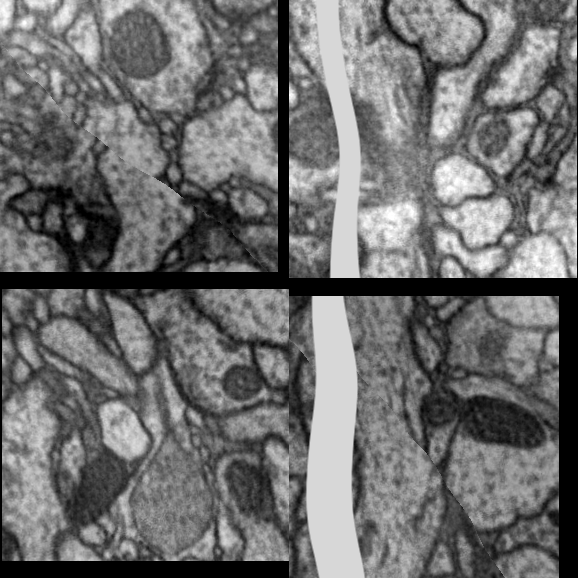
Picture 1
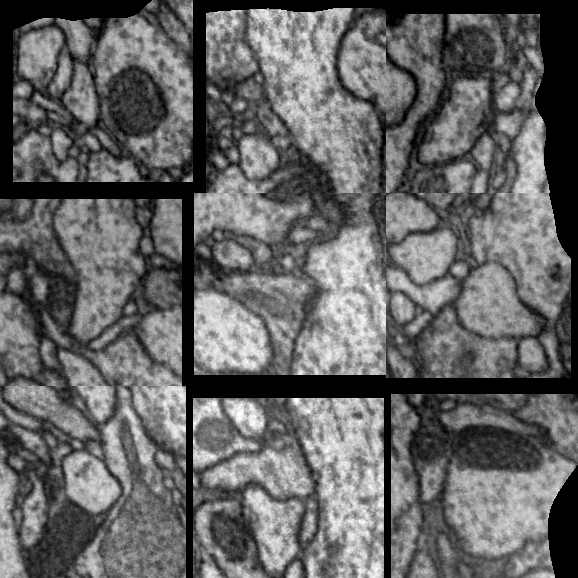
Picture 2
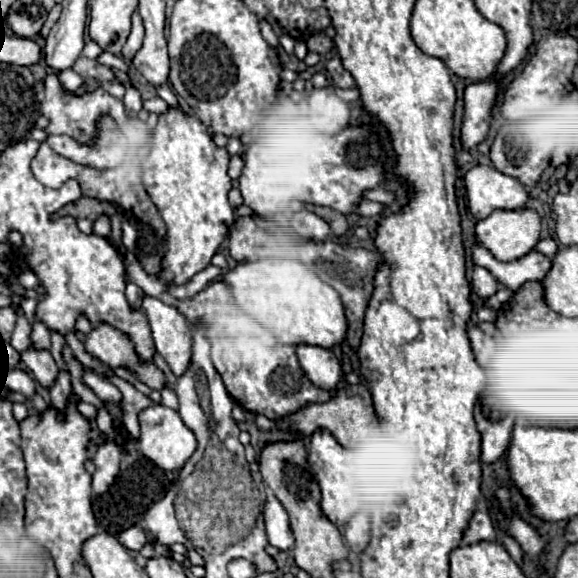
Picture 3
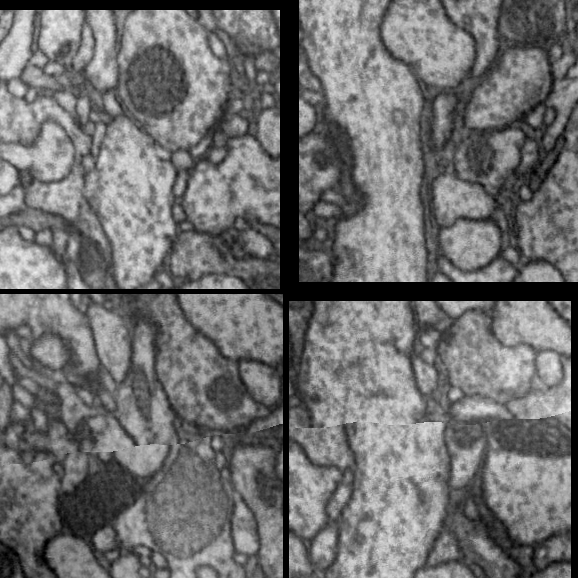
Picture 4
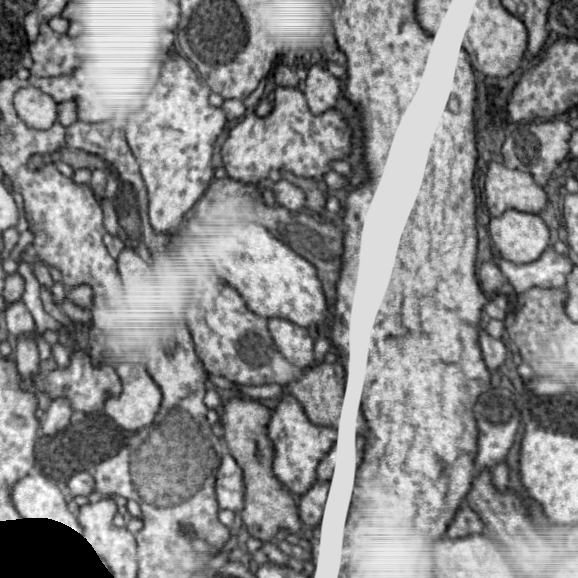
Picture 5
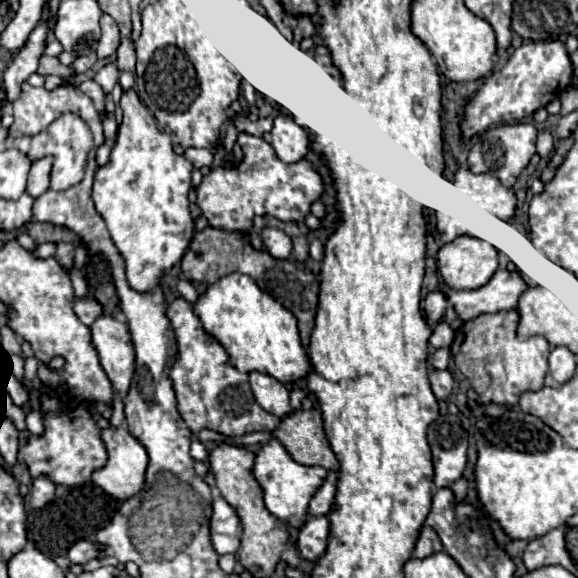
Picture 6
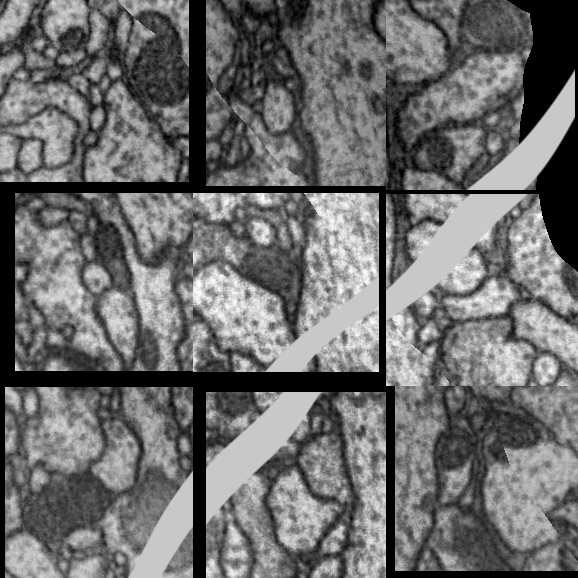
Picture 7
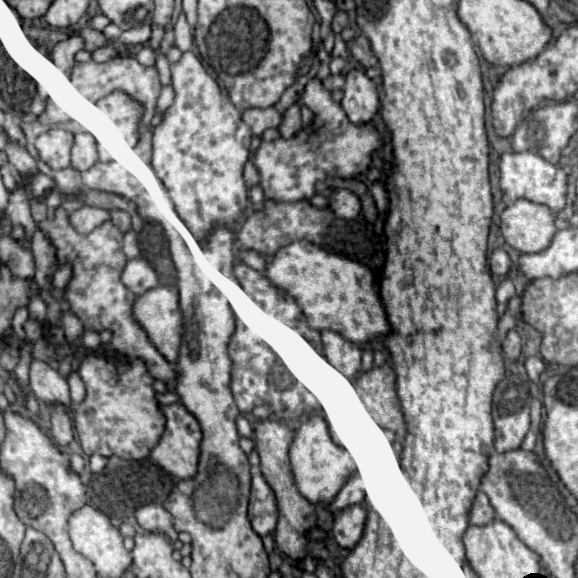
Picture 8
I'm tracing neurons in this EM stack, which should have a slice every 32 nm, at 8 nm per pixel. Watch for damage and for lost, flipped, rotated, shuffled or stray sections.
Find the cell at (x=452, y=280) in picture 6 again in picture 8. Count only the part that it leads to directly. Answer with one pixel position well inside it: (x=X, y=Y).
(x=528, y=227)

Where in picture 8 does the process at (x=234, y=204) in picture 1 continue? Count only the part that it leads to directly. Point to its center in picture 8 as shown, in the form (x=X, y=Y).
(x=346, y=204)

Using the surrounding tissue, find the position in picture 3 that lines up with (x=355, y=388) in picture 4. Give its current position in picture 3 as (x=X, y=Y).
(x=415, y=364)

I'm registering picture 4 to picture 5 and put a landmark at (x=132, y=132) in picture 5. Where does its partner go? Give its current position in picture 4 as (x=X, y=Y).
(x=88, y=190)

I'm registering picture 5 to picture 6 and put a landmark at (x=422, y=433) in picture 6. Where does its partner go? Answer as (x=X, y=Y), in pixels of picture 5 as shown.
(x=469, y=406)

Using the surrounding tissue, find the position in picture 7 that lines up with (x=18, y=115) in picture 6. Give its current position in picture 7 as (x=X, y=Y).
(x=4, y=107)

